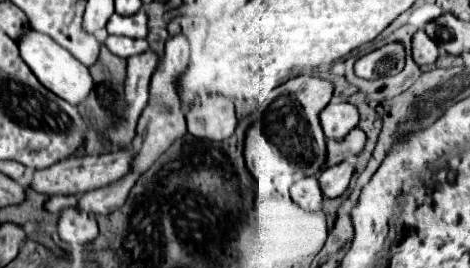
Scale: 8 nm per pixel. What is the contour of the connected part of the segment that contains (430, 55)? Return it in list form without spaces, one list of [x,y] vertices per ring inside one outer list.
[[[419,30],[413,36],[413,60],[417,66],[427,66],[427,64],[435,64],[439,52],[437,52],[437,42],[433,42],[425,30]]]

